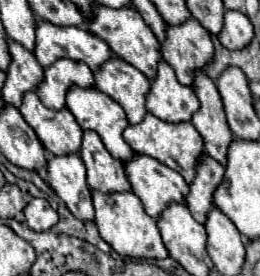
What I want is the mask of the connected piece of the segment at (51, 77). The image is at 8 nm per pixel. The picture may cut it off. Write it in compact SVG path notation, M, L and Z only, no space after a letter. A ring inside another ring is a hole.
M58 59L48 69L44 69L44 81L38 85L36 95L46 107L58 111L66 107L66 93L74 85L82 89L94 89L94 73L82 61Z

